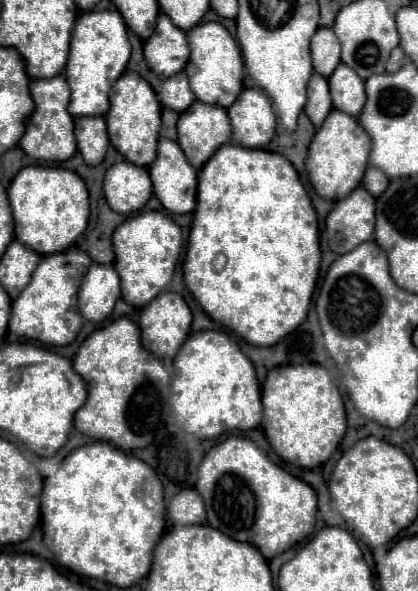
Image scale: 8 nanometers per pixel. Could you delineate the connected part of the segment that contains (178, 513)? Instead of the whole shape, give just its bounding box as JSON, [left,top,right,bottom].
[167,489,205,525]

